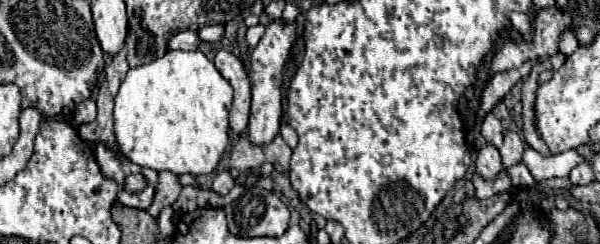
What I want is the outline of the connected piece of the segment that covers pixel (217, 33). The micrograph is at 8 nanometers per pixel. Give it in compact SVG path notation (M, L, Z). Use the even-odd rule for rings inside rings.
M208 26L208 28L200 28L198 30L198 36L200 40L204 42L216 42L224 36L224 26Z

